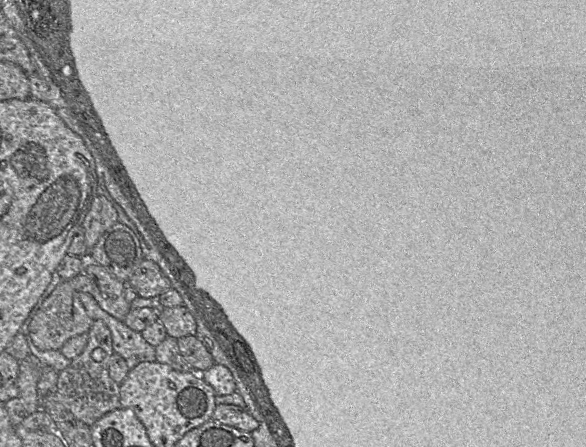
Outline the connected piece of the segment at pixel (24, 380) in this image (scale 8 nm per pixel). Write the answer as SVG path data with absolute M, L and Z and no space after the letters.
M31 353L27 359L19 361L18 371L18 394L26 412L30 415L40 409L39 394L37 384L40 378L40 364Z

